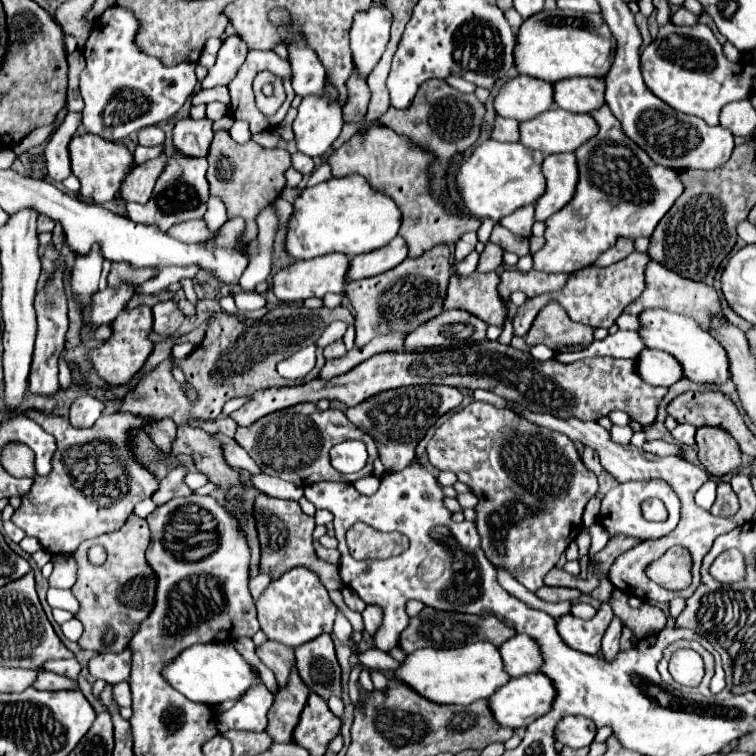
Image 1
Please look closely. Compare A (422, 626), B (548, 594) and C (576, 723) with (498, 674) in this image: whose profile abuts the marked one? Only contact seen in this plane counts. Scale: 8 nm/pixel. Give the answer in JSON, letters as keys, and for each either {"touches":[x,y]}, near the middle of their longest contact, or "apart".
{"A":{"touches":[454,647]},"B":"apart","C":"apart"}

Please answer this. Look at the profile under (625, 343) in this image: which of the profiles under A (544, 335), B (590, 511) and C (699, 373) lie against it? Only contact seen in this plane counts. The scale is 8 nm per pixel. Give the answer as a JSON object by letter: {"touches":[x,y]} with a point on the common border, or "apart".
{"A":{"touches":[576,348]},"B":"apart","C":{"touches":[641,338]}}

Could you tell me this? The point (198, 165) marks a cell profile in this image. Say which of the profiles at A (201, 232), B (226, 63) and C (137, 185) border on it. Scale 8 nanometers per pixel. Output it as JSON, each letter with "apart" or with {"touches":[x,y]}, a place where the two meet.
{"A":{"touches":[184,221]},"B":"apart","C":{"touches":[152,188]}}

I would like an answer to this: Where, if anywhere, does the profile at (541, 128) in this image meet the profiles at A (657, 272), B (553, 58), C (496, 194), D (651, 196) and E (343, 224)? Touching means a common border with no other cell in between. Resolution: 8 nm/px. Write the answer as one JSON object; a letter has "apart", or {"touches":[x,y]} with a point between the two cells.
{"A":"apart","B":"apart","C":{"touches":[530,148]},"D":{"touches":[594,134]},"E":"apart"}

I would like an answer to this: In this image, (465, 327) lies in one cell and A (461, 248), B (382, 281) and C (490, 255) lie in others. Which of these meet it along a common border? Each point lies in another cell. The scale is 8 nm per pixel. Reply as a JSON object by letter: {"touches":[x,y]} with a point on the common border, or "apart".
{"A":"apart","B":{"touches":[423,323]},"C":"apart"}

